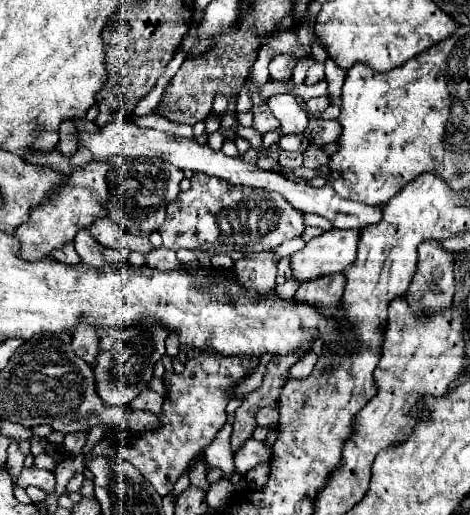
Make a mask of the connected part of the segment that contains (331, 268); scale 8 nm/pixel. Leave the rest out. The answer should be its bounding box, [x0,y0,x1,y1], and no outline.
[289,229,359,283]

